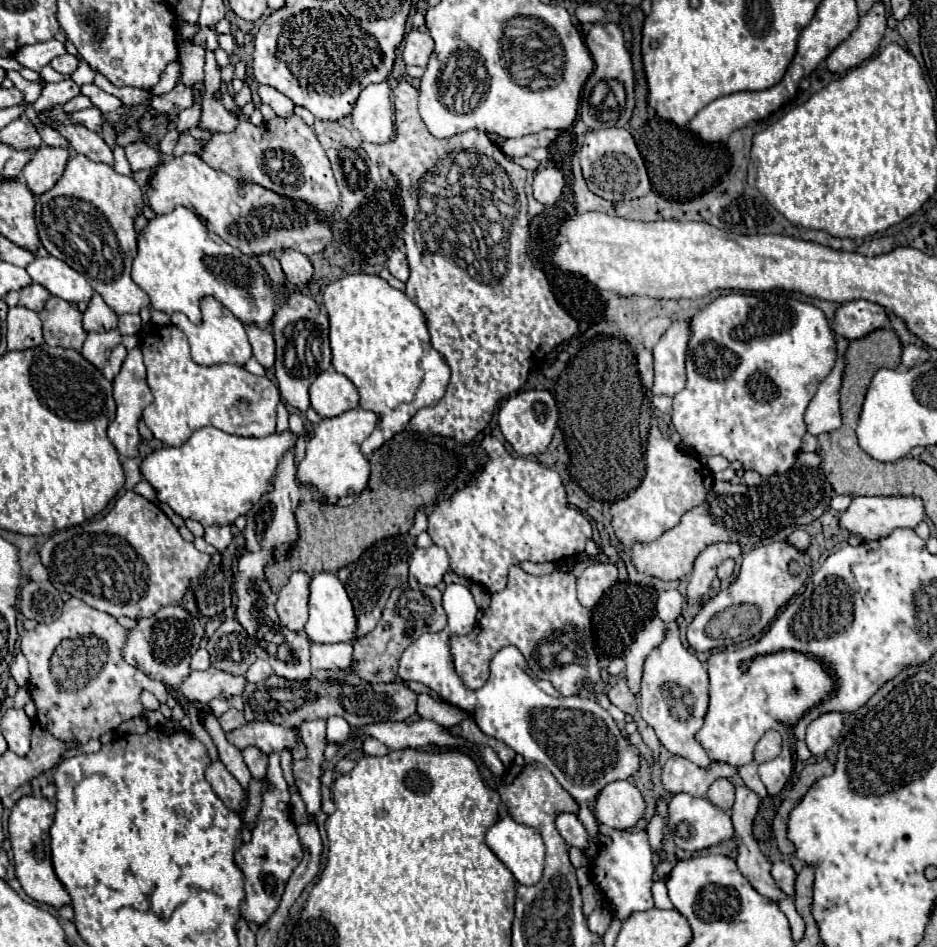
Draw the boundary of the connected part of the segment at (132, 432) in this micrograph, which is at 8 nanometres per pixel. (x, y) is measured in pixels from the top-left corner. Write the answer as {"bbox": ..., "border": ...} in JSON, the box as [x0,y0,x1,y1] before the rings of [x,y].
{"bbox":[108,347,154,457],"border":[[[138,347],[128,351],[128,357],[122,363],[122,369],[114,379],[114,399],[116,399],[118,411],[116,411],[116,419],[108,427],[108,439],[114,443],[116,451],[122,457],[136,457],[138,455],[138,445],[142,441],[142,437],[138,433],[138,421],[142,419],[142,411],[154,401],[152,391],[146,383],[146,367],[142,363],[142,351]]]}

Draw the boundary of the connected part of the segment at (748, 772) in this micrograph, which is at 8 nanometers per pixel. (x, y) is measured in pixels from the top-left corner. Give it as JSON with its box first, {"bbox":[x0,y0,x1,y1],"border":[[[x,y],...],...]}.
{"bbox":[738,763,768,797],"border":[[[752,763],[752,765],[742,765],[742,767],[738,767],[738,775],[742,777],[744,785],[750,787],[752,791],[756,791],[760,797],[766,797],[766,795],[768,795],[764,783],[760,781],[760,777],[758,777],[758,773],[756,773],[756,765],[754,765],[754,763]]]}

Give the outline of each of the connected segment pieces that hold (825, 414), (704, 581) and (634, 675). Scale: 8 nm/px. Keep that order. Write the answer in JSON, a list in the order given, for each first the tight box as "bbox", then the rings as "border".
[{"bbox":[804,337,848,437],"border":[[[840,337],[838,339],[838,359],[830,375],[820,383],[816,395],[812,397],[804,421],[808,427],[808,433],[818,437],[820,433],[830,433],[842,425],[840,419],[840,385],[842,385],[842,371],[844,371],[844,353],[848,347],[848,339]]]},{"bbox":[686,543,742,603],"border":[[[716,543],[712,547],[708,547],[706,551],[702,551],[694,563],[694,569],[690,573],[688,579],[688,587],[686,587],[686,599],[688,603],[702,603],[702,597],[708,595],[710,591],[710,583],[716,577],[716,569],[724,559],[730,557],[740,557],[742,555],[742,547],[738,543]]]},{"bbox":[626,617,666,691],"border":[[[654,617],[648,621],[636,635],[636,639],[630,645],[630,651],[626,655],[626,677],[628,683],[632,683],[632,691],[640,691],[640,677],[646,657],[652,649],[656,649],[666,639],[666,625],[662,619]]]}]

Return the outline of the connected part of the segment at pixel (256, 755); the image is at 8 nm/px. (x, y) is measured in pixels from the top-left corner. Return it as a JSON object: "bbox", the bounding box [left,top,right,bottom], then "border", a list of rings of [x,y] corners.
{"bbox":[242,747,268,779],"border":[[[246,747],[242,751],[242,757],[248,765],[248,769],[252,771],[252,777],[262,779],[266,777],[266,769],[268,769],[268,755],[262,753],[258,747]]]}

